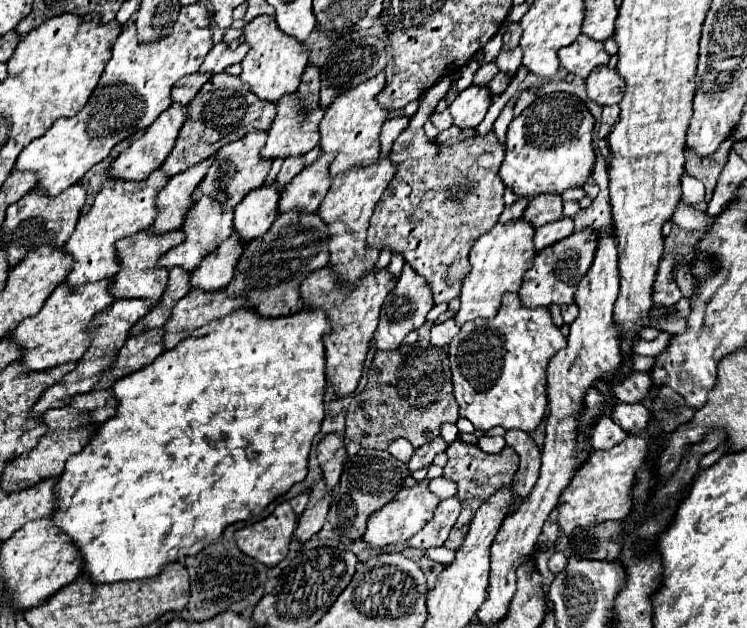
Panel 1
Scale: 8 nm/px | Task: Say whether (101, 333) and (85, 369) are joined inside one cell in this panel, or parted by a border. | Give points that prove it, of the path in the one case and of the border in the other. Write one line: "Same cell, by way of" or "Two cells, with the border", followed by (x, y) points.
Same cell, by way of (103, 362)

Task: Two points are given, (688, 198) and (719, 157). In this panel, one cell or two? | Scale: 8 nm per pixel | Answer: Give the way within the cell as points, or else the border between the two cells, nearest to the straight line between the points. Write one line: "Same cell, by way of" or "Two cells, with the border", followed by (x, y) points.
Two cells, with the border (685, 172), (689, 176), (696, 177), (697, 180), (700, 180), (705, 185), (705, 203)

